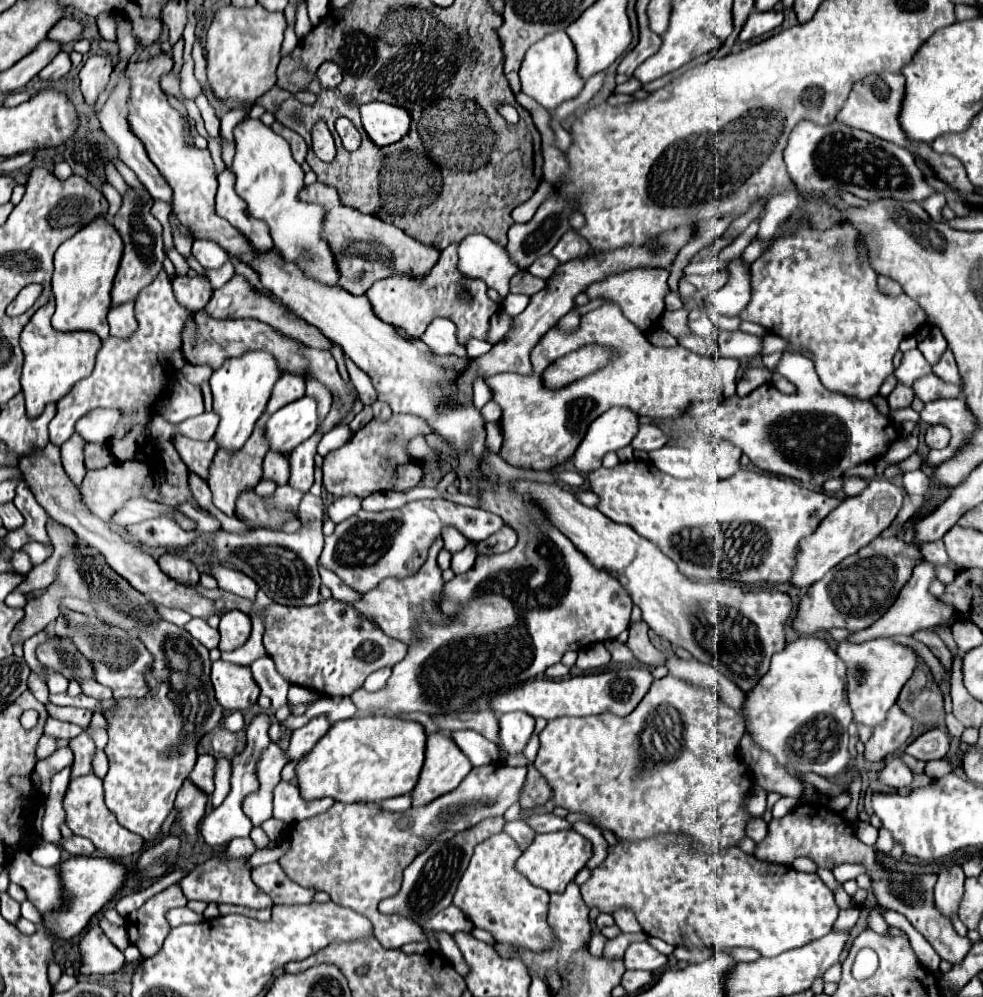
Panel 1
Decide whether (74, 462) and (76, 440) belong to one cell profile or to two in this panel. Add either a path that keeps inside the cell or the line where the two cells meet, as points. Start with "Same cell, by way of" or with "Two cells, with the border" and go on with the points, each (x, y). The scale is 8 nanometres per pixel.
Same cell, by way of (73, 451)

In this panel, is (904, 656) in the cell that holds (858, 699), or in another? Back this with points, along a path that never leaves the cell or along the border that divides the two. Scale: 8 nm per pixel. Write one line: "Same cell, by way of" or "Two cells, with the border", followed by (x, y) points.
Same cell, by way of (869, 698)

